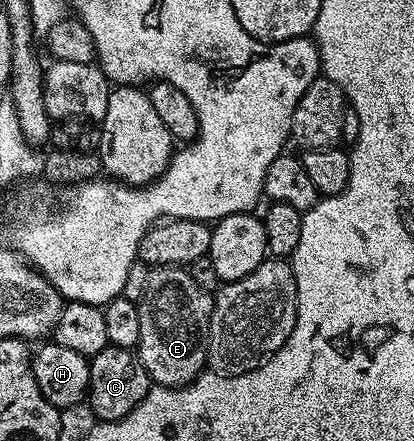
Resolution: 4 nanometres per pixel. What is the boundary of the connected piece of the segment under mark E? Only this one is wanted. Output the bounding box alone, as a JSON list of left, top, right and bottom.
[138,266,214,386]

